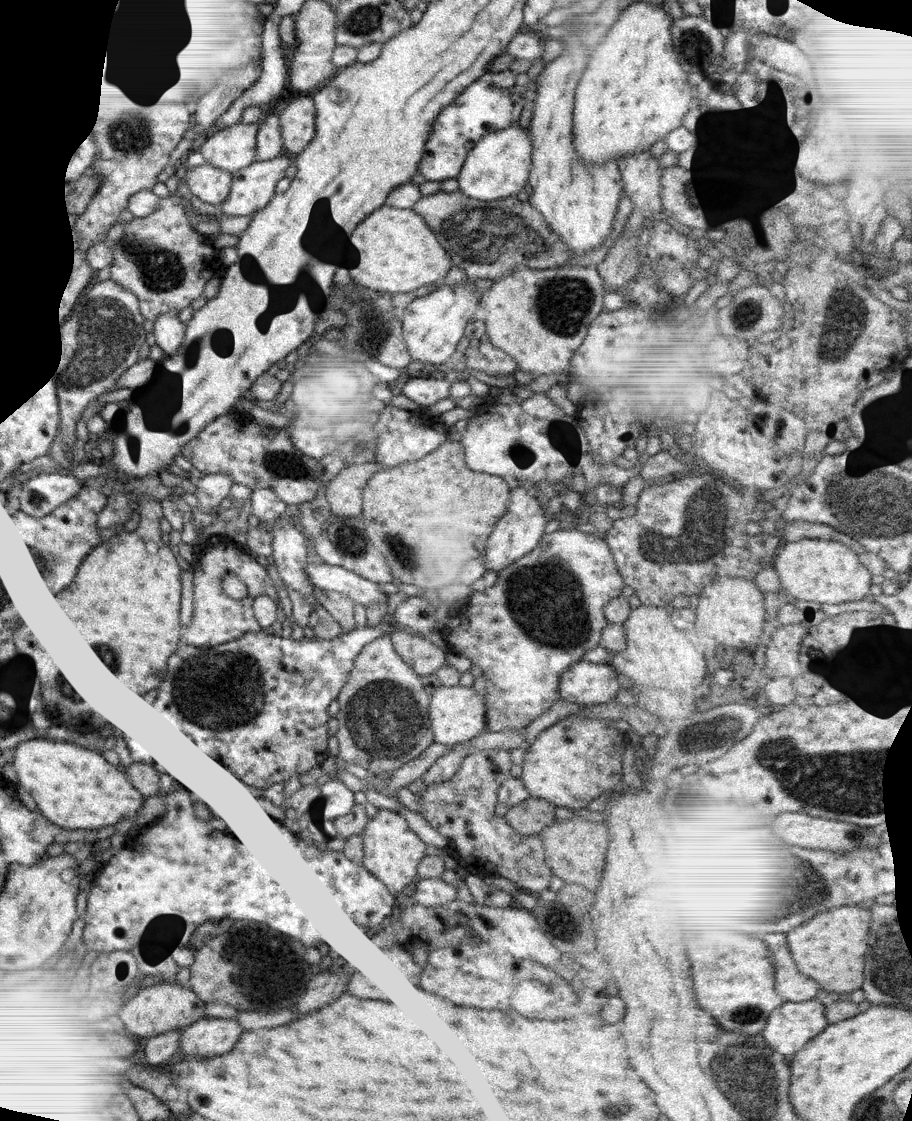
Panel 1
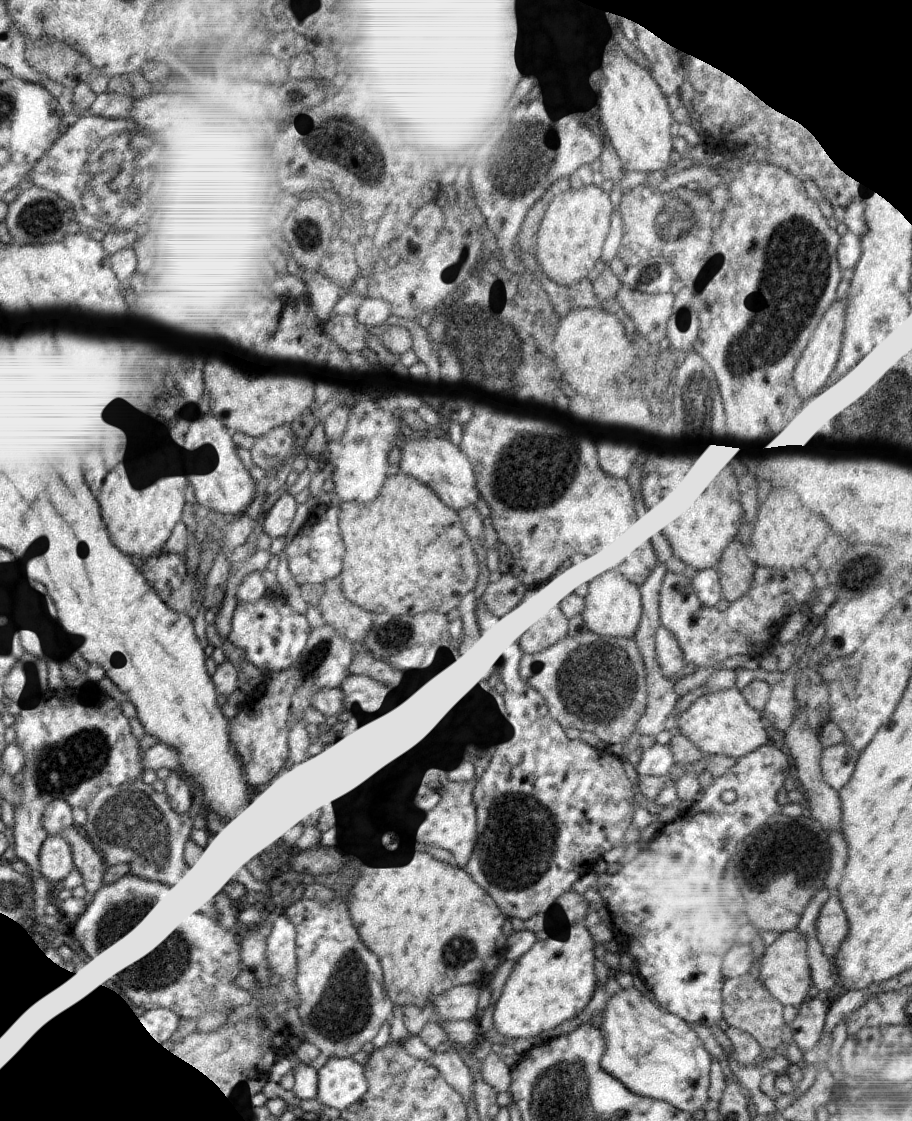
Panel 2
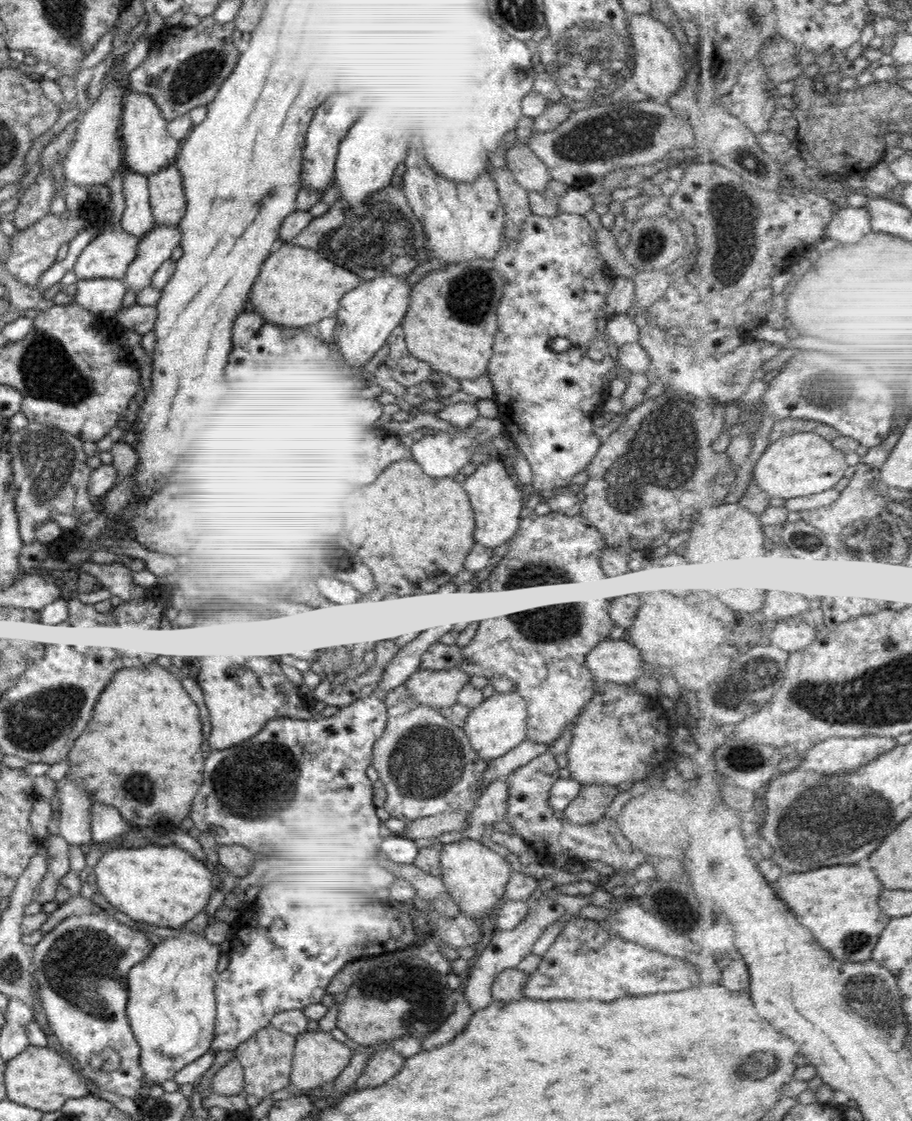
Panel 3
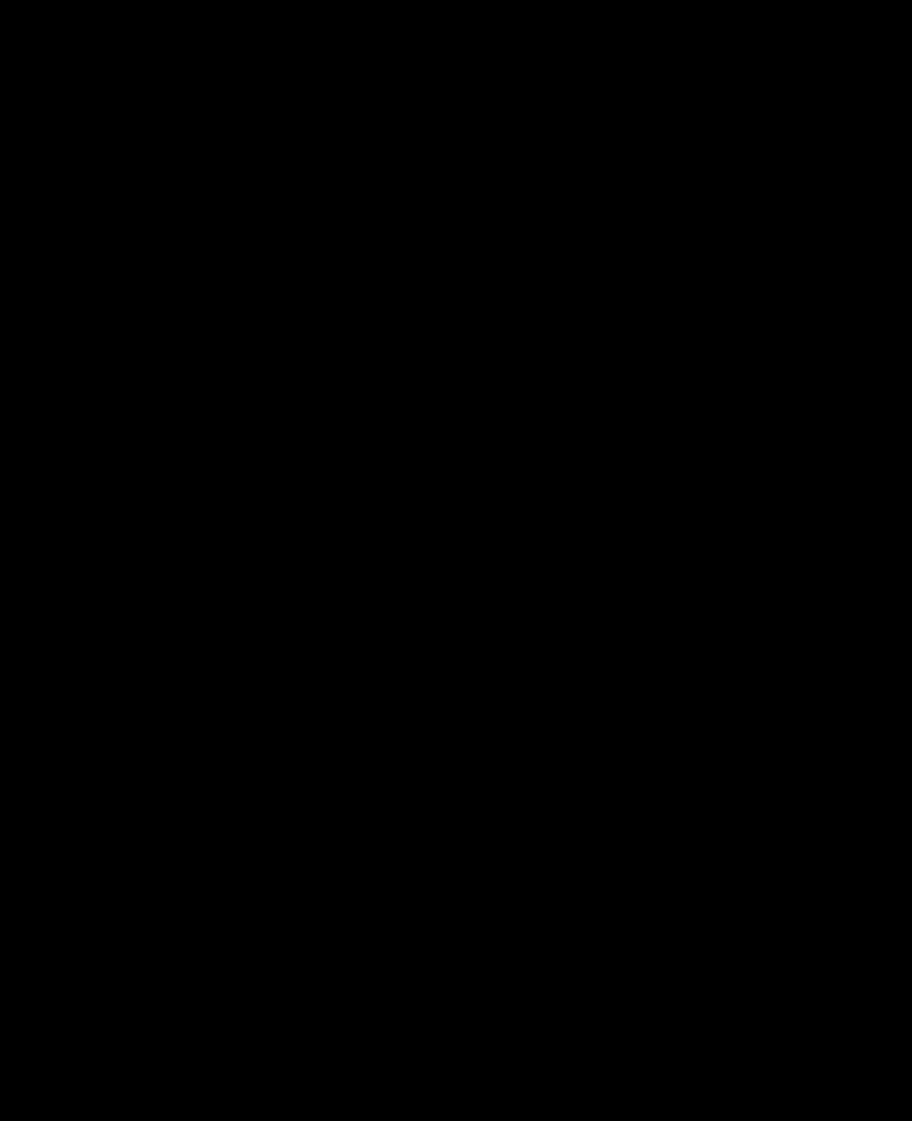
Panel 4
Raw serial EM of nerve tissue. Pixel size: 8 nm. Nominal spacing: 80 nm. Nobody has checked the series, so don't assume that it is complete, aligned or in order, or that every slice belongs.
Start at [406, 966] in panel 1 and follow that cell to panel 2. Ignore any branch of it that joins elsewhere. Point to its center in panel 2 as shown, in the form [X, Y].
[839, 763]

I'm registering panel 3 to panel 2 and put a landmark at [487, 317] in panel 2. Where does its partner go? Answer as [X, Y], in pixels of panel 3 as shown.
[688, 444]

